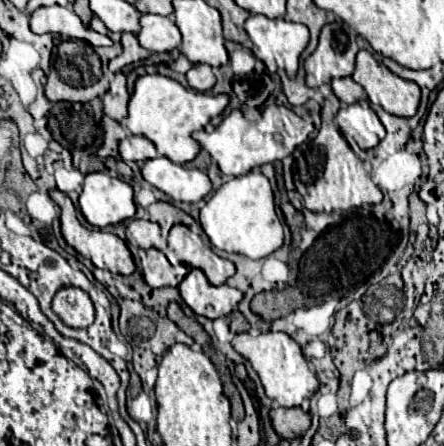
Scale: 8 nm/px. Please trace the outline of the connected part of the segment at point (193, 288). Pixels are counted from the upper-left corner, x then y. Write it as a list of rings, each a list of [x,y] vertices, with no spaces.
[[[191,270],[185,280],[179,284],[183,302],[201,316],[207,316],[211,320],[229,316],[231,310],[241,302],[243,292],[237,288],[231,288],[227,284],[213,286],[205,278],[201,270]]]

